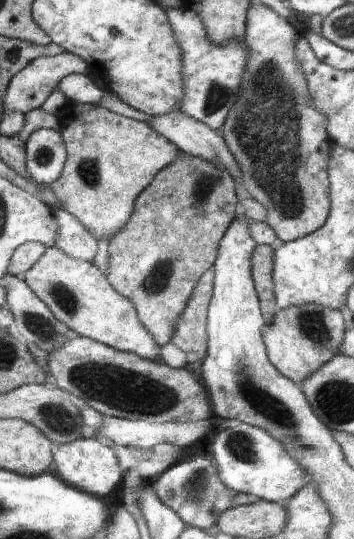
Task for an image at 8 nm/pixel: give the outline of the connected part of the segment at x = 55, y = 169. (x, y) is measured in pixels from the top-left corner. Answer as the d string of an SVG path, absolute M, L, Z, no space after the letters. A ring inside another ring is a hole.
M40 128L34 131L25 145L26 173L40 186L52 185L62 175L67 151L58 130Z

